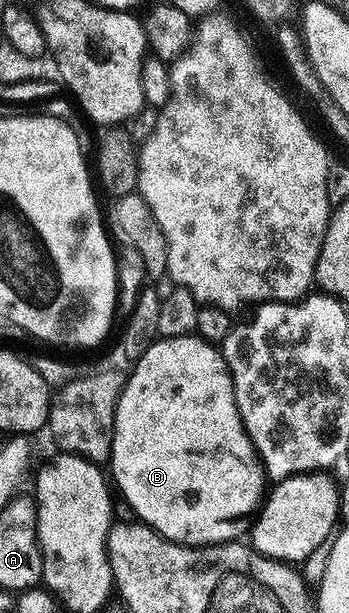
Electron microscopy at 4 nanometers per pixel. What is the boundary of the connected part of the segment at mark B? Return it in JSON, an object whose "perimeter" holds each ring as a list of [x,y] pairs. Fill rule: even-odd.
{"perimeter":[[[196,335],[162,337],[154,341],[151,347],[147,347],[147,351],[143,351],[139,360],[132,362],[131,368],[133,368],[133,374],[130,372],[126,376],[125,386],[121,389],[121,394],[117,400],[115,423],[113,424],[113,453],[107,462],[108,468],[113,468],[111,481],[116,492],[117,489],[121,492],[118,494],[133,508],[134,514],[144,524],[150,525],[156,533],[160,533],[162,537],[180,545],[221,545],[225,541],[244,538],[251,525],[250,518],[258,512],[259,506],[266,496],[267,478],[261,459],[257,455],[257,448],[251,443],[243,419],[239,415],[239,407],[235,403],[233,380],[220,348],[214,342],[204,341]]]}

